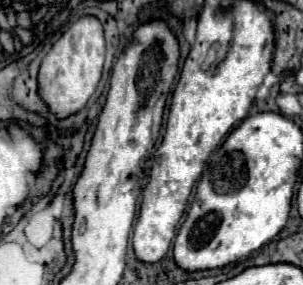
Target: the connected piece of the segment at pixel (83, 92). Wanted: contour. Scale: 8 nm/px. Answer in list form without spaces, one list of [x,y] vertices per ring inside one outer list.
[[[83,17],[77,23],[73,23],[51,47],[39,69],[39,95],[55,117],[65,119],[69,115],[75,115],[87,105],[89,97],[95,93],[95,87],[101,79],[103,59],[105,59],[103,27],[95,17]]]

